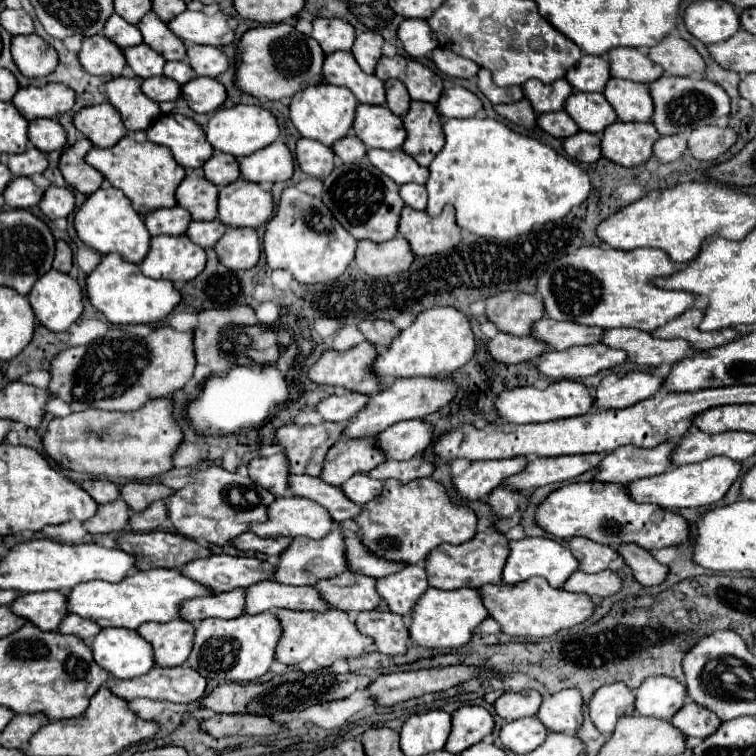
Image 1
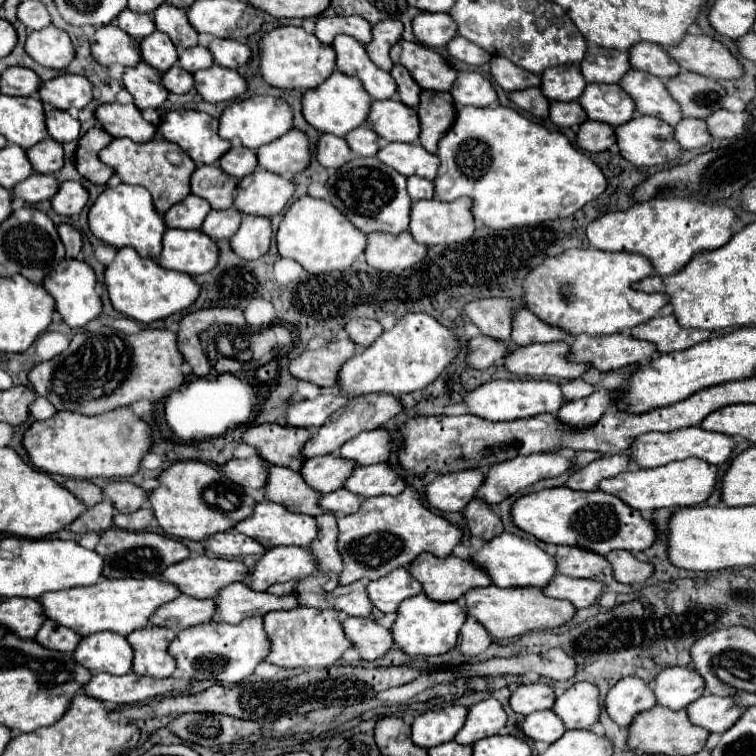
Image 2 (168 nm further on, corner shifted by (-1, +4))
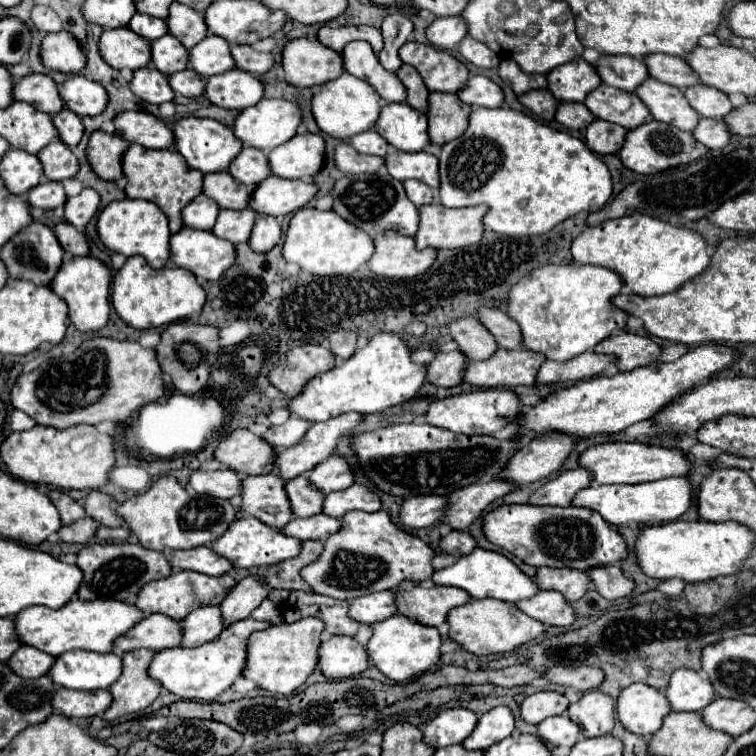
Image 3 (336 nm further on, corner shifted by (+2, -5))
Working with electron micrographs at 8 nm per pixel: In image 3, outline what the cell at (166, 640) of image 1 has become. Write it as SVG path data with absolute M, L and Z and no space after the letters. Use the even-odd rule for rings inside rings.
M130 651L122 655L122 675L110 685L112 705L104 711L104 721L114 721L122 715L142 711L158 697L160 685L148 679L146 671L152 655L154 651Z

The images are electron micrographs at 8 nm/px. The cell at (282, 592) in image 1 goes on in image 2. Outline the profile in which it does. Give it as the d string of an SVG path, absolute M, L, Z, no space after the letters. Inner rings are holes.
M237 582L219 592L215 598L217 614L215 622L237 624L249 616L263 616L271 610L293 610L299 606L295 594L275 596L269 592L249 590L247 582Z

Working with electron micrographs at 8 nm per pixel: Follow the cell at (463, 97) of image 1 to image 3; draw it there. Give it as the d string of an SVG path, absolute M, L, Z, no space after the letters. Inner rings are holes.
M484 75L470 77L466 87L458 93L458 97L468 105L478 105L478 107L502 107L504 103L502 89Z

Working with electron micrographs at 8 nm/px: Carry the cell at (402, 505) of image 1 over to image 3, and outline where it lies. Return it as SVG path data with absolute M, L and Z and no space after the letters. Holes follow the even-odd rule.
M350 511L342 517L342 527L338 533L334 533L326 543L322 555L316 559L316 563L310 563L302 569L302 579L310 585L312 593L318 595L328 595L332 599L344 599L352 601L356 597L376 593L376 591L386 591L398 587L402 581L412 581L412 583L422 583L428 581L434 573L430 561L434 557L434 551L418 537L408 535L406 531L398 529L386 511L376 511L376 513L364 513L364 511Z

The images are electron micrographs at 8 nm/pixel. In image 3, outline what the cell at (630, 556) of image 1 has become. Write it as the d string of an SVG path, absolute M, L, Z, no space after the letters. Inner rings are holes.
M612 565L596 567L588 575L590 575L596 591L604 599L620 599L620 597L630 595L634 589L634 581L624 577L620 567L612 567Z

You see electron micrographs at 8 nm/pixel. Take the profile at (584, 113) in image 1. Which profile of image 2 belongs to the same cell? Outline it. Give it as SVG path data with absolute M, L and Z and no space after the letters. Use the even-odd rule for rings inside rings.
M587 84L579 104L589 120L605 122L613 128L625 124L635 112L633 100L617 84Z

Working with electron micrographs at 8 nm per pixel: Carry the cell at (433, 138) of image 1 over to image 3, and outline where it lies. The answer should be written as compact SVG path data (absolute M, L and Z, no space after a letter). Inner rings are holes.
M434 91L430 93L428 101L428 133L432 143L444 145L466 131L472 107L466 107L466 103L462 103L456 93Z

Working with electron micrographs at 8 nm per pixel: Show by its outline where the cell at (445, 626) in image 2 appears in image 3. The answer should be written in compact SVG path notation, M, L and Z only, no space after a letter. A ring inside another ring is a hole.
M396 613L390 619L372 625L372 637L364 649L368 653L370 663L380 673L384 673L388 679L396 683L402 683L430 671L440 659L440 645L442 645L442 637L434 627L424 627Z

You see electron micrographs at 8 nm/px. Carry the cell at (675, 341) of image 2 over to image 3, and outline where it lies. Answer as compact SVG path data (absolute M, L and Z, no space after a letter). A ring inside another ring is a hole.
M620 333L598 343L594 351L602 355L614 355L614 365L618 367L618 371L626 373L630 369L650 365L660 355L662 349L650 337Z

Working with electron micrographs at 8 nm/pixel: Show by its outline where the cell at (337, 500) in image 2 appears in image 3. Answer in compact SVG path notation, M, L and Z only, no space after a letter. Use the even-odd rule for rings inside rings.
M318 513L318 515L308 517L308 519L292 519L282 529L282 533L290 535L290 537L296 537L300 541L306 541L306 539L326 541L330 535L334 535L334 531L340 529L340 525L342 525L340 519L334 519L334 517L328 517L324 513Z

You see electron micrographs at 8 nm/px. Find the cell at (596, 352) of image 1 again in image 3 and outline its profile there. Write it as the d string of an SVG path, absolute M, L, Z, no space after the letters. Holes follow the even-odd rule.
M498 349L490 359L468 361L464 379L476 387L518 387L534 385L536 371L544 363L544 355L526 349Z

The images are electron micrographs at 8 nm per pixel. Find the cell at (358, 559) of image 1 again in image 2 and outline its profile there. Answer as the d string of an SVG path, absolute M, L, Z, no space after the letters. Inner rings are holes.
M321 514L317 516L317 526L319 534L313 540L311 548L319 560L319 572L329 576L329 582L323 588L331 592L339 586L339 574L343 568L343 558L341 552L337 550L337 534L339 534L337 518L333 514Z

